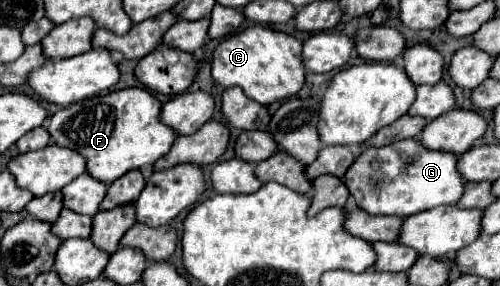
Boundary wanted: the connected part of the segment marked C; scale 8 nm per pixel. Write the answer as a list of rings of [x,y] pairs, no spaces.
[[[251,25],[241,33],[235,33],[227,39],[223,39],[215,53],[211,63],[213,79],[221,87],[233,87],[239,85],[247,97],[261,105],[271,105],[281,99],[289,99],[297,95],[297,91],[305,83],[305,69],[303,69],[303,55],[301,55],[303,43],[287,35],[283,31],[273,31],[263,25]]]

